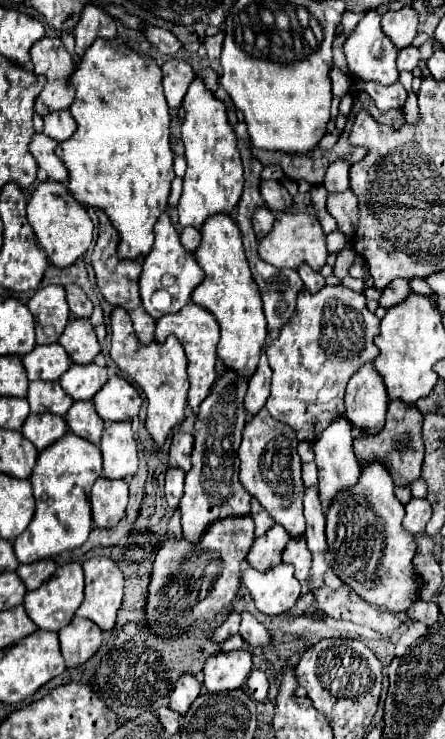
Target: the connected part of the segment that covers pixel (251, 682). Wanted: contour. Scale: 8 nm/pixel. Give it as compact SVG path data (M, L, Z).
M253 670L251 676L247 678L247 692L257 700L263 702L269 692L269 680L263 670Z

